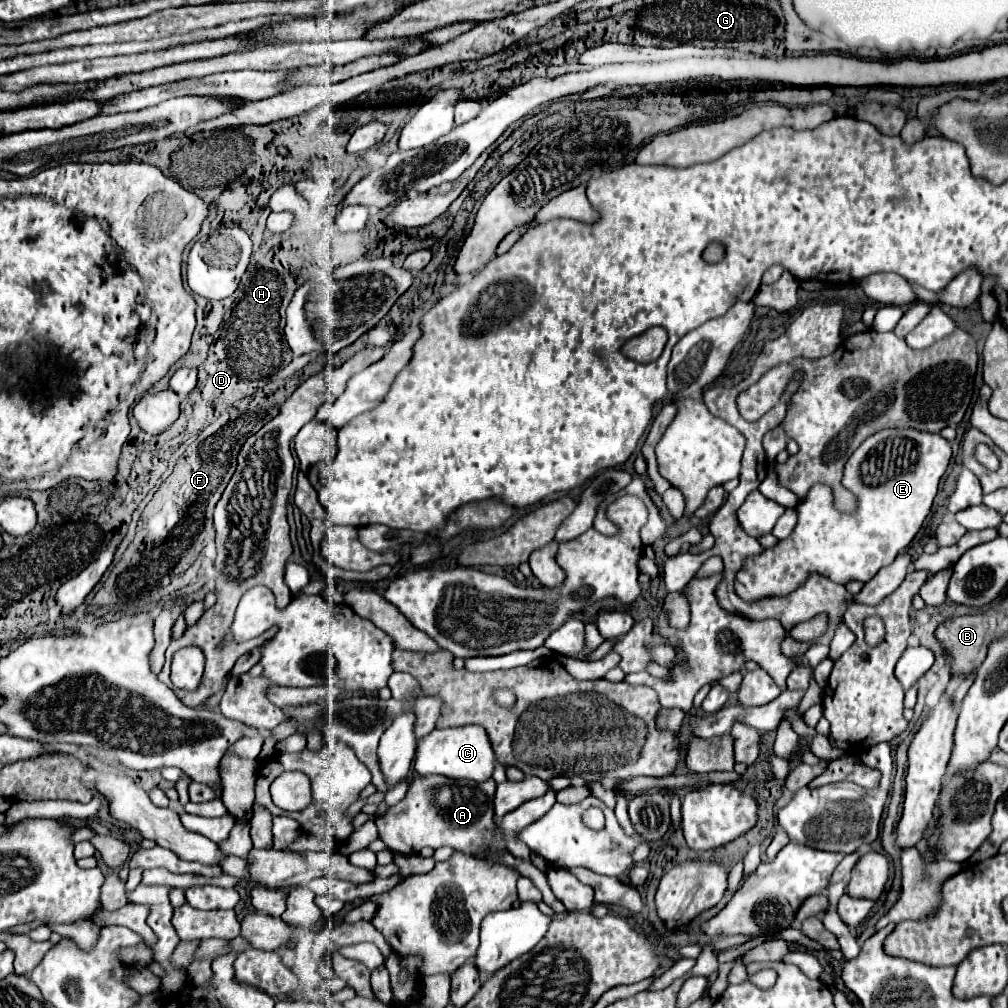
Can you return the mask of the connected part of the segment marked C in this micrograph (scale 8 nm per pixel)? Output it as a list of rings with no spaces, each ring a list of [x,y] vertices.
[[[460,726],[460,728],[446,728],[446,730],[432,730],[424,740],[420,740],[420,748],[416,750],[414,770],[422,776],[428,774],[442,774],[448,778],[466,778],[466,780],[486,780],[492,776],[494,770],[494,752],[488,744],[488,736],[480,726]]]

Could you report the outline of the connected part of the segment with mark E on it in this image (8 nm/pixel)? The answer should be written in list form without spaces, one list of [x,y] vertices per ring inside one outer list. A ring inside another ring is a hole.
[[[886,428],[872,434],[844,466],[842,486],[850,490],[858,502],[854,514],[836,510],[832,490],[824,484],[816,484],[808,492],[808,498],[796,506],[798,524],[792,536],[748,560],[736,576],[736,592],[748,602],[788,594],[800,586],[810,572],[820,572],[842,586],[852,580],[872,580],[882,566],[894,562],[920,530],[930,514],[950,458],[952,448],[940,434],[912,428]]]

